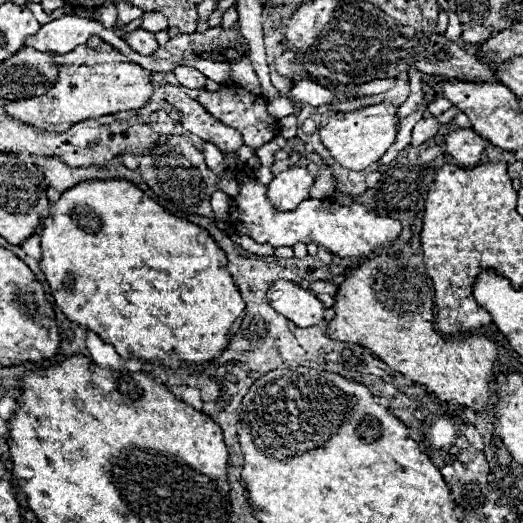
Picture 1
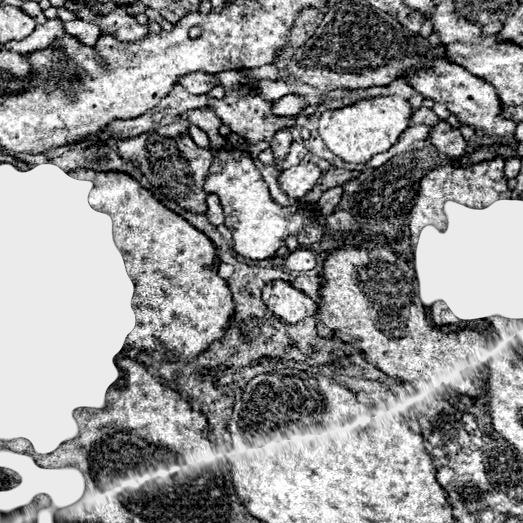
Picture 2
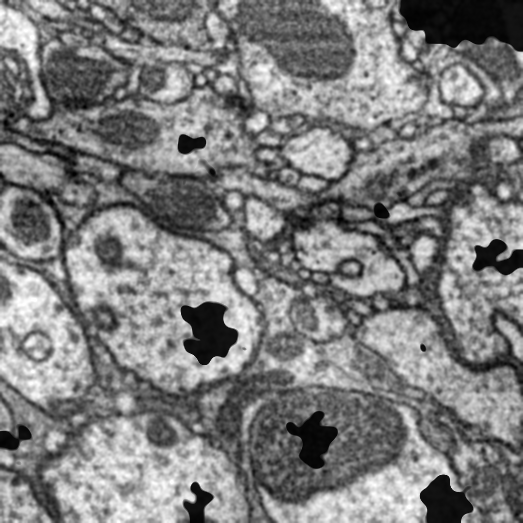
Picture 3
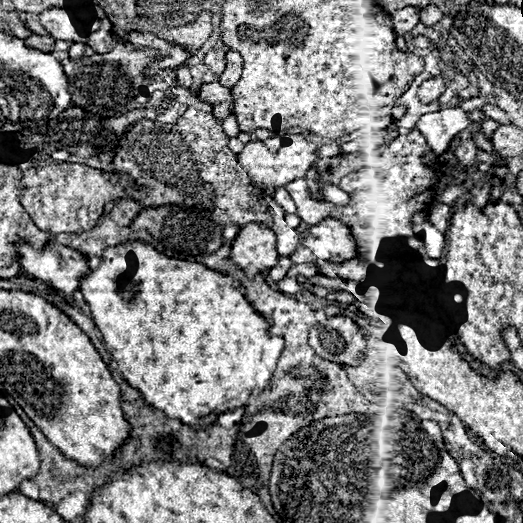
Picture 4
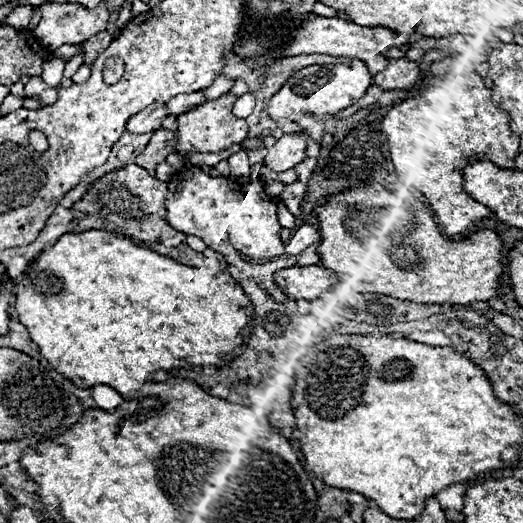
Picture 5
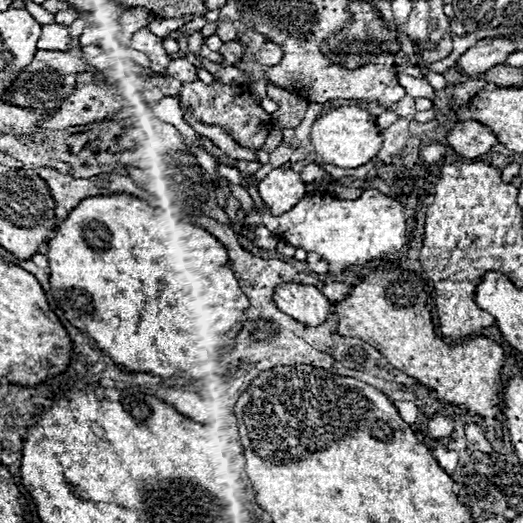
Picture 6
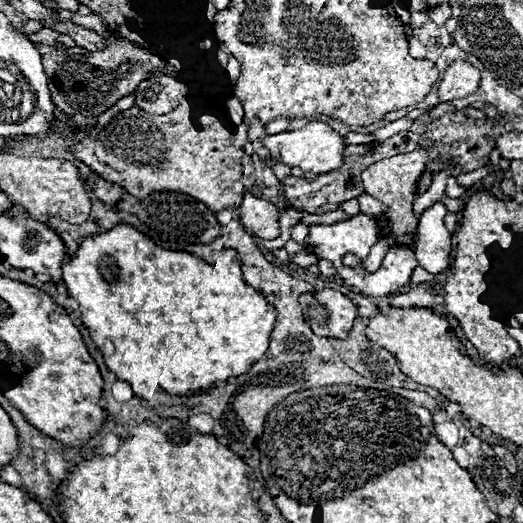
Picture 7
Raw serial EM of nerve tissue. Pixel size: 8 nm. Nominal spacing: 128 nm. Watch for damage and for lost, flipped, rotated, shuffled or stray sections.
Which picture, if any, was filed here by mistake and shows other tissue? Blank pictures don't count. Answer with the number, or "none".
none

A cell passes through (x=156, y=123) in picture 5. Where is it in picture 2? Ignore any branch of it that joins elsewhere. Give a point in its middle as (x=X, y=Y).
(x=199, y=83)

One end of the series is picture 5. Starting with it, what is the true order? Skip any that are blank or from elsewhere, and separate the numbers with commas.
5, 2, 1, 6, 3, 7, 4

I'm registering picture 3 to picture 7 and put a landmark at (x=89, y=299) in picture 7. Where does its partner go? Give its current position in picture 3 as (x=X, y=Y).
(x=93, y=290)

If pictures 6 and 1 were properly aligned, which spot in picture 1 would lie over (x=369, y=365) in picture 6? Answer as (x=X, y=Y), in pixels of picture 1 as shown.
(x=370, y=371)

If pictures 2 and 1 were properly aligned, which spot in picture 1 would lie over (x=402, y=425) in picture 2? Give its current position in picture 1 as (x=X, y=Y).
(x=398, y=428)

